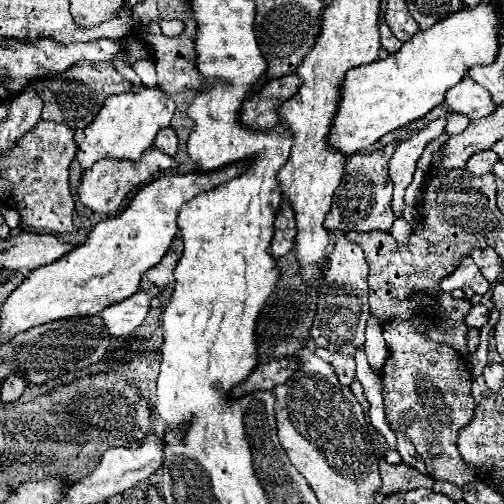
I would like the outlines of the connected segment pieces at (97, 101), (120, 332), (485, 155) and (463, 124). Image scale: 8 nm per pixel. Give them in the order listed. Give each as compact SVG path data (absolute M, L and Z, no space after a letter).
M104 63L102 67L94 65L74 65L68 71L60 73L52 81L44 81L44 109L42 109L42 119L46 121L56 121L64 123L70 129L84 129L92 119L98 115L102 109L102 103L110 95L120 95L120 93L130 93L132 83L124 79L112 63Z
M138 291L120 303L108 305L108 309L100 313L100 317L112 337L124 337L130 335L136 327L140 327L140 323L148 315L148 309L150 309L148 293Z
M490 149L490 151L478 151L478 153L474 153L470 159L468 159L468 163L466 163L466 167L470 169L470 173L476 173L476 175L484 175L484 173L488 173L488 171L492 171L492 165L498 161L498 155Z
M448 111L448 123L444 133L454 136L462 133L470 124L470 120L462 114Z

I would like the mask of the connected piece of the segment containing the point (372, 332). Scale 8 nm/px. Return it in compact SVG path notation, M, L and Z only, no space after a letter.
M370 317L368 319L368 329L366 329L366 343L364 343L364 351L366 351L366 357L370 361L370 367L374 371L380 371L380 367L384 365L386 361L386 341L382 337L382 325L376 317Z

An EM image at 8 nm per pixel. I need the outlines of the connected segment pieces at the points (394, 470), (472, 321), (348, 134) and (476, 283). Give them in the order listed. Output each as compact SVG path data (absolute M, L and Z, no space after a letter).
M377 453L380 477L382 477L382 487L380 487L380 495L392 495L398 491L412 491L418 487L428 487L432 489L434 481L428 475L422 475L418 469L412 469L404 463L398 465L390 465L386 463L382 453Z
M480 303L480 305L474 305L470 311L468 311L468 315L464 317L464 323L468 325L468 327L476 327L476 329L480 329L484 323L488 321L488 309Z
M484 1L476 7L462 7L440 19L430 29L420 29L398 53L378 59L370 65L350 69L342 85L340 109L328 135L328 145L352 155L368 149L382 135L404 127L430 109L444 103L446 91L458 85L468 69L476 65L492 65L500 49L502 7L496 1Z
M470 257L462 261L462 265L456 269L456 273L452 273L452 277L446 277L444 281L440 281L440 287L448 293L454 289L462 289L464 285L472 287L472 291L478 295L484 295L486 291L490 291L490 283L486 281L486 277L480 273L478 265Z

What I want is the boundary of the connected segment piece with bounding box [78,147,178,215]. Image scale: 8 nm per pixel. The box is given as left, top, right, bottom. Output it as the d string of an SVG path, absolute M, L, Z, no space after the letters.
M156 147L148 149L144 153L144 157L140 161L112 161L112 159L104 159L98 161L96 165L92 165L92 169L88 169L88 173L84 173L82 183L78 185L78 197L80 201L90 207L96 213L102 215L112 215L120 209L122 201L140 185L148 183L156 173L164 173L166 169L174 169L178 167L178 161L162 151L158 151Z

